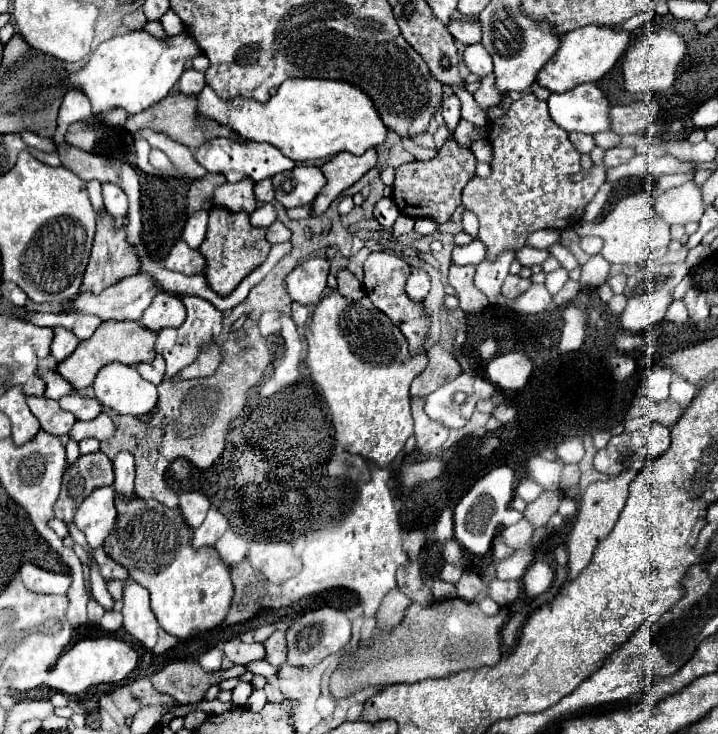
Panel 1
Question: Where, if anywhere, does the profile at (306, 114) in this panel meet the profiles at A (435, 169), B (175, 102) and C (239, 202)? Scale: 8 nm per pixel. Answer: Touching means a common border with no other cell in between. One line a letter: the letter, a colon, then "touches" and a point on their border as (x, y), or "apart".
A: apart
B: touches (215, 120)
C: apart

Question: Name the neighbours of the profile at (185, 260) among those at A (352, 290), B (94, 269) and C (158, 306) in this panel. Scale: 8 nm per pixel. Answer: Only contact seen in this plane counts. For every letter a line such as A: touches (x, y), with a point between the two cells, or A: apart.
A: apart
B: apart
C: apart

